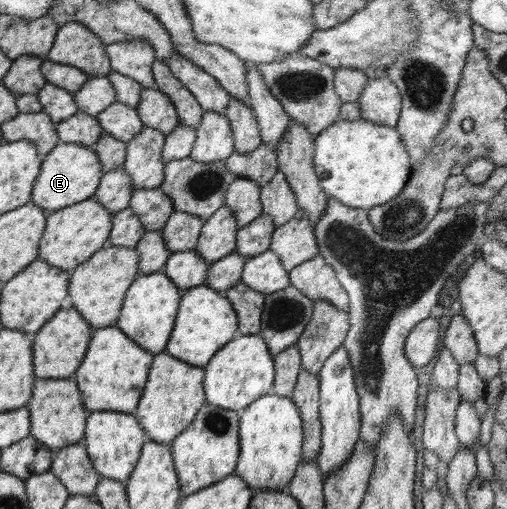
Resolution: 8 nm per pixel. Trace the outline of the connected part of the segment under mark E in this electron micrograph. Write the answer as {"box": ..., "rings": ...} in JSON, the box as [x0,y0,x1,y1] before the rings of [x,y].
{"box":[30,142,104,213],"rings":[[[60,142],[42,160],[39,175],[32,187],[30,202],[50,213],[90,199],[104,172],[99,156],[91,147]]]}

